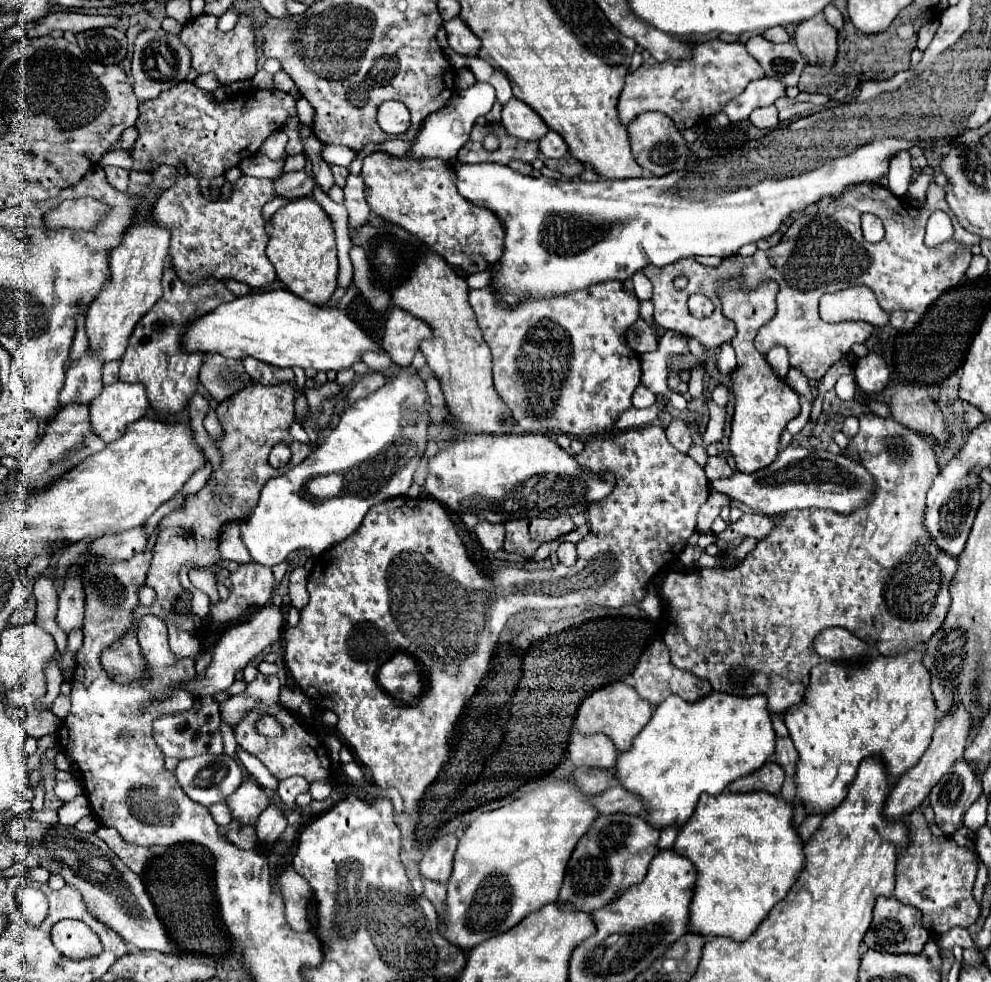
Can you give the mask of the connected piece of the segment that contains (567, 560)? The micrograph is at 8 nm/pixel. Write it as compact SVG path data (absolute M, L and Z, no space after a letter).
M562 542L562 544L558 546L556 554L558 554L558 560L560 560L562 564L572 566L572 564L576 562L576 544L572 544L572 542Z

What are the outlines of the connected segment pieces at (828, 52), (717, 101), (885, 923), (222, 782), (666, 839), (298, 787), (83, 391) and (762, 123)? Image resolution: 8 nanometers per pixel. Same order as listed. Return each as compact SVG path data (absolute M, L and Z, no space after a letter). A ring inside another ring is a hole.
M822 12L816 14L814 18L800 22L794 34L796 46L808 58L808 62L812 66L822 66L822 68L834 66L836 36L838 30L826 22Z
M718 38L706 40L694 46L694 58L690 60L666 60L656 64L642 64L638 70L626 76L626 86L620 94L618 114L622 124L630 124L636 116L656 110L674 120L680 130L692 128L698 120L708 118L724 108L724 104L736 98L752 80L764 78L762 66L748 54L742 42L722 42Z
M878 898L876 908L874 908L874 920L864 936L864 942L868 948L878 950L878 952L890 952L890 954L920 954L924 944L928 942L930 934L922 926L922 914L898 902L896 898Z
M200 754L182 760L176 778L190 800L212 806L224 802L242 784L242 768L226 754Z
M664 828L664 830L660 832L658 848L660 848L660 850L668 850L668 848L672 848L674 838L676 838L676 832L678 832L678 828L676 828L676 830L674 830L674 828Z
M292 776L292 778L286 778L286 780L280 782L280 786L278 786L278 796L280 796L280 800L282 800L288 808L292 808L296 796L302 794L302 792L306 792L308 786L310 786L310 784L308 784L302 776Z
M90 352L66 370L66 384L60 392L60 406L70 402L90 404L102 392L102 362Z
M775 105L768 107L756 108L752 114L750 114L750 122L756 126L756 128L776 128L779 124L778 110Z

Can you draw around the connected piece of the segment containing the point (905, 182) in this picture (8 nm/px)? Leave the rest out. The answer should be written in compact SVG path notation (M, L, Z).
M900 152L892 158L890 162L890 172L888 172L888 190L902 198L912 182L912 164L910 164L910 154Z

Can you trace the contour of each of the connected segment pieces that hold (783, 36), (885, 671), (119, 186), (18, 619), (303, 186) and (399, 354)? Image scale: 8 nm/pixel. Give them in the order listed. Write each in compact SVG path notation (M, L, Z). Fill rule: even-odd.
M774 26L774 28L770 28L770 30L766 30L766 32L764 32L764 38L774 43L785 43L789 42L790 35L786 30L784 30L784 28Z
M920 644L918 648L894 658L868 658L862 666L824 660L816 668L812 668L804 702L784 714L784 724L798 750L794 778L796 798L806 808L806 814L828 814L830 810L834 810L844 800L848 786L856 776L858 764L864 758L882 758L882 764L890 778L904 776L906 770L916 766L916 762L922 758L922 754L930 746L938 720L934 696L930 692L930 672L922 666L922 656L924 646Z
M106 166L104 172L106 172L108 182L110 182L116 190L126 192L126 188L128 188L128 170L124 170L124 168L116 168L116 166Z
M26 600L22 604L22 608L18 608L10 616L10 626L18 626L18 624L24 624L24 622L34 622L34 612L36 612L36 602L34 600Z
M294 170L294 172L284 172L276 182L274 182L276 196L296 200L296 198L310 198L314 190L314 178L306 174L304 170Z
M392 308L384 326L384 350L396 366L406 368L410 366L414 352L418 352L420 342L430 336L432 330L428 324L400 308Z

